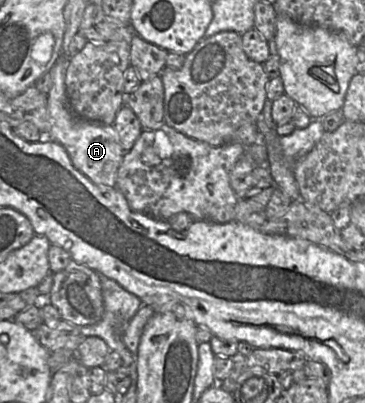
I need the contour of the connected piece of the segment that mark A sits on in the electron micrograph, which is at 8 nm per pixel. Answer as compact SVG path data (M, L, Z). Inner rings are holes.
M62 55L55 65L49 70L52 77L52 86L47 94L47 98L51 128L48 133L48 137L45 138L49 138L50 140L60 143L67 151L73 166L93 183L97 185L115 187L117 172L125 152L123 151L113 125L102 125L83 120L77 117L70 109L65 86L67 63L68 59Z

